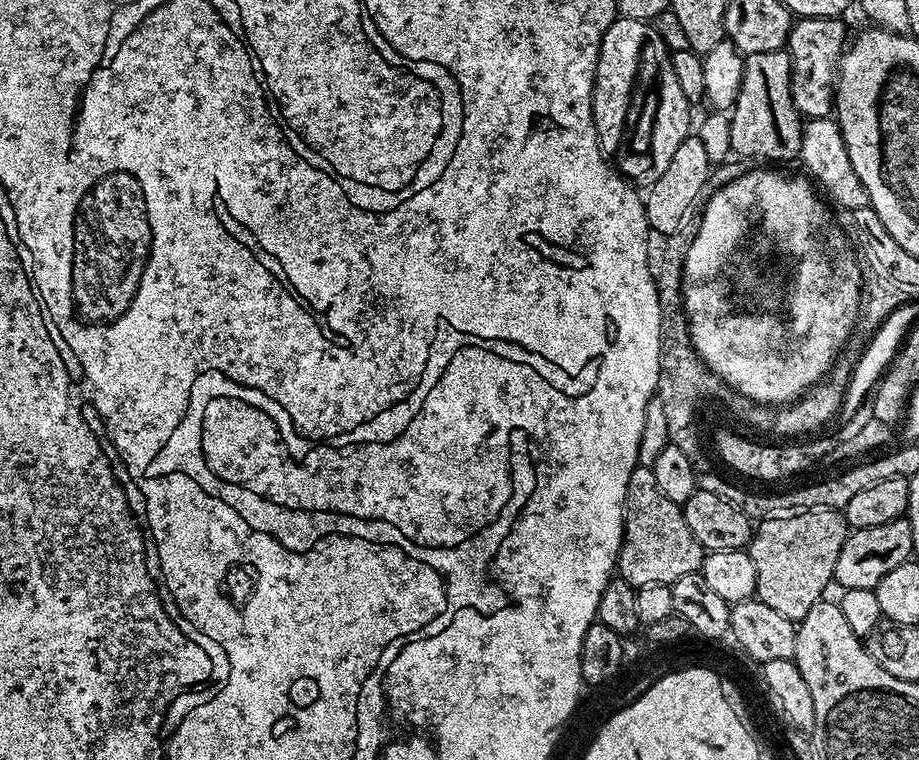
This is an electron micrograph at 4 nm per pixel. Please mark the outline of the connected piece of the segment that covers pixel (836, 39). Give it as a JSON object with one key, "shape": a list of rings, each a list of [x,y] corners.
{"shape":[[[806,16],[797,19],[789,31],[786,51],[790,57],[796,108],[801,117],[822,120],[833,115],[840,58],[846,51],[846,41],[849,39],[842,21],[830,16]]]}

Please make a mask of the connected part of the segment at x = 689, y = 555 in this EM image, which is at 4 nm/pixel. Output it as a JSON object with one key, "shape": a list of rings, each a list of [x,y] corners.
{"shape":[[[638,466],[630,474],[628,483],[628,497],[624,503],[624,537],[620,547],[620,556],[616,559],[616,572],[619,579],[630,582],[633,588],[641,588],[650,582],[659,584],[673,584],[678,578],[682,578],[691,572],[703,569],[706,550],[690,534],[690,526],[686,526],[684,509],[681,505],[670,502],[662,490],[658,490],[658,481],[654,478],[654,470],[651,466]]]}

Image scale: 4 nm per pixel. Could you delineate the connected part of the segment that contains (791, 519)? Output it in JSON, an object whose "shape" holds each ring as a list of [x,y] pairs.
{"shape":[[[814,508],[800,510],[795,514],[769,516],[755,525],[752,542],[747,551],[754,562],[754,570],[758,574],[755,599],[766,602],[773,610],[778,610],[786,618],[794,622],[806,618],[810,614],[810,606],[817,604],[825,595],[828,583],[833,583],[836,574],[838,554],[846,542],[849,526],[843,511],[835,508]]]}

